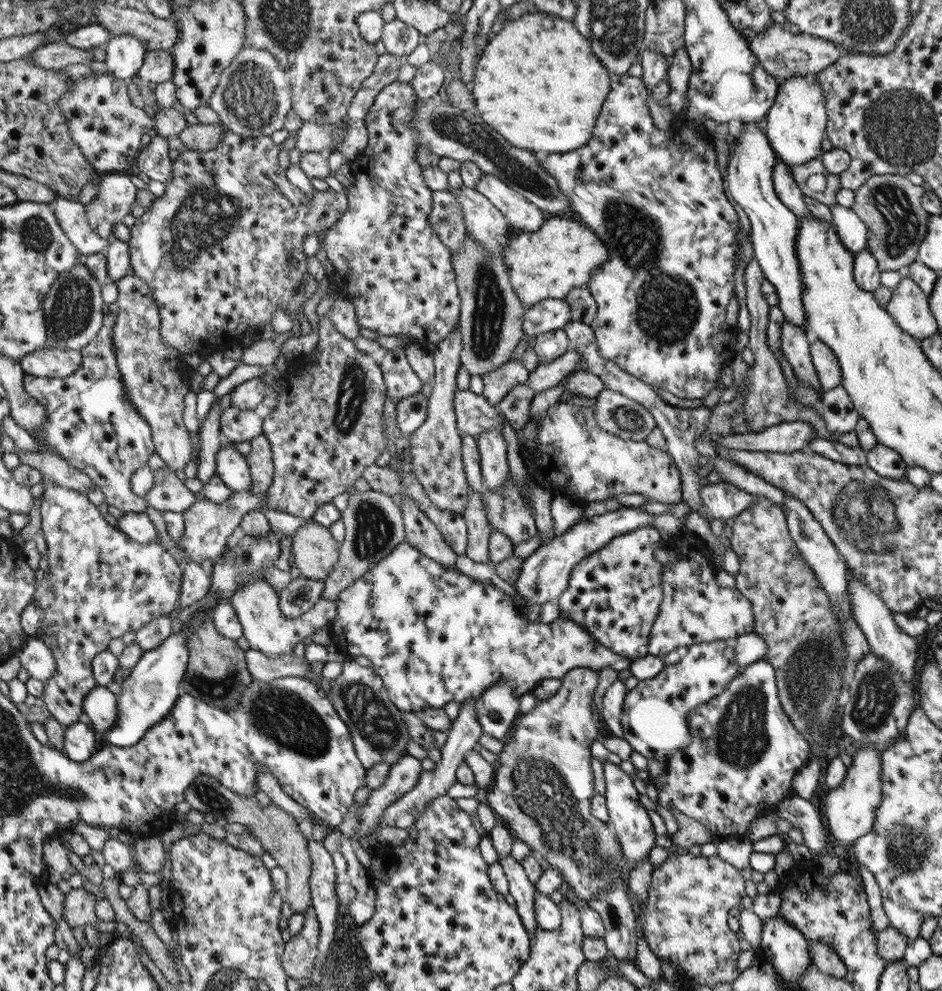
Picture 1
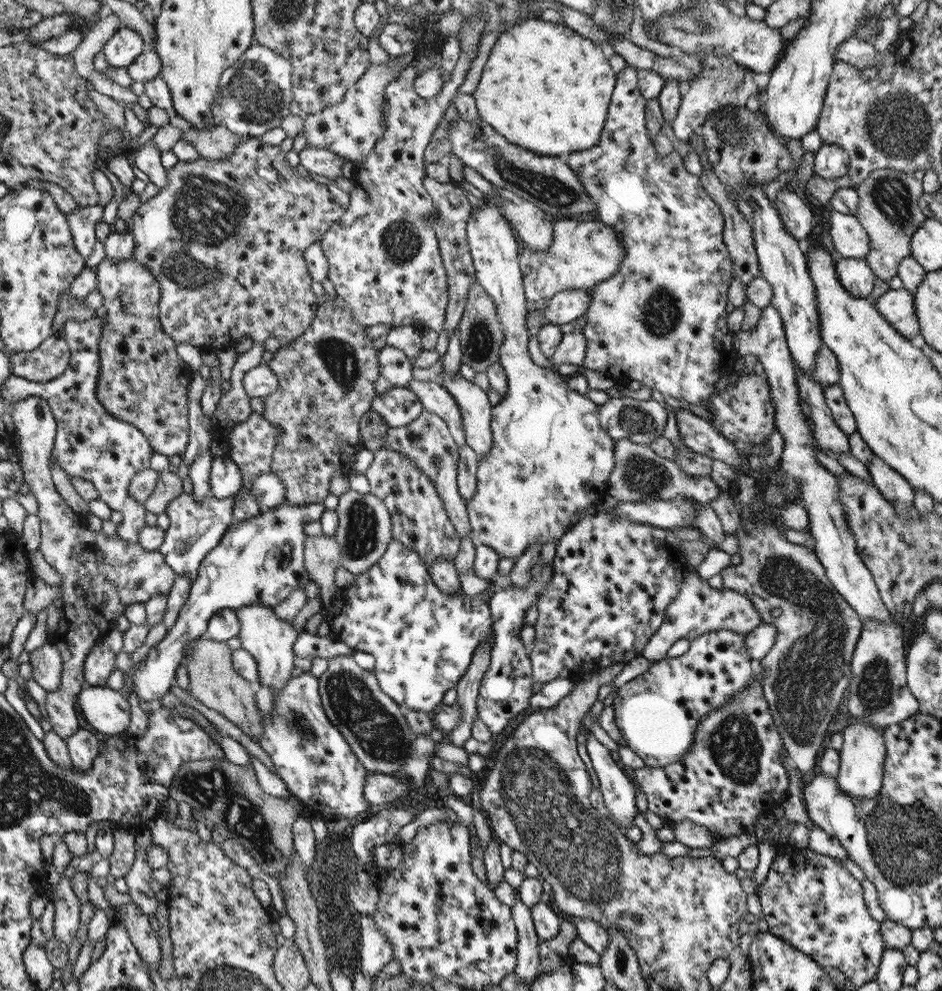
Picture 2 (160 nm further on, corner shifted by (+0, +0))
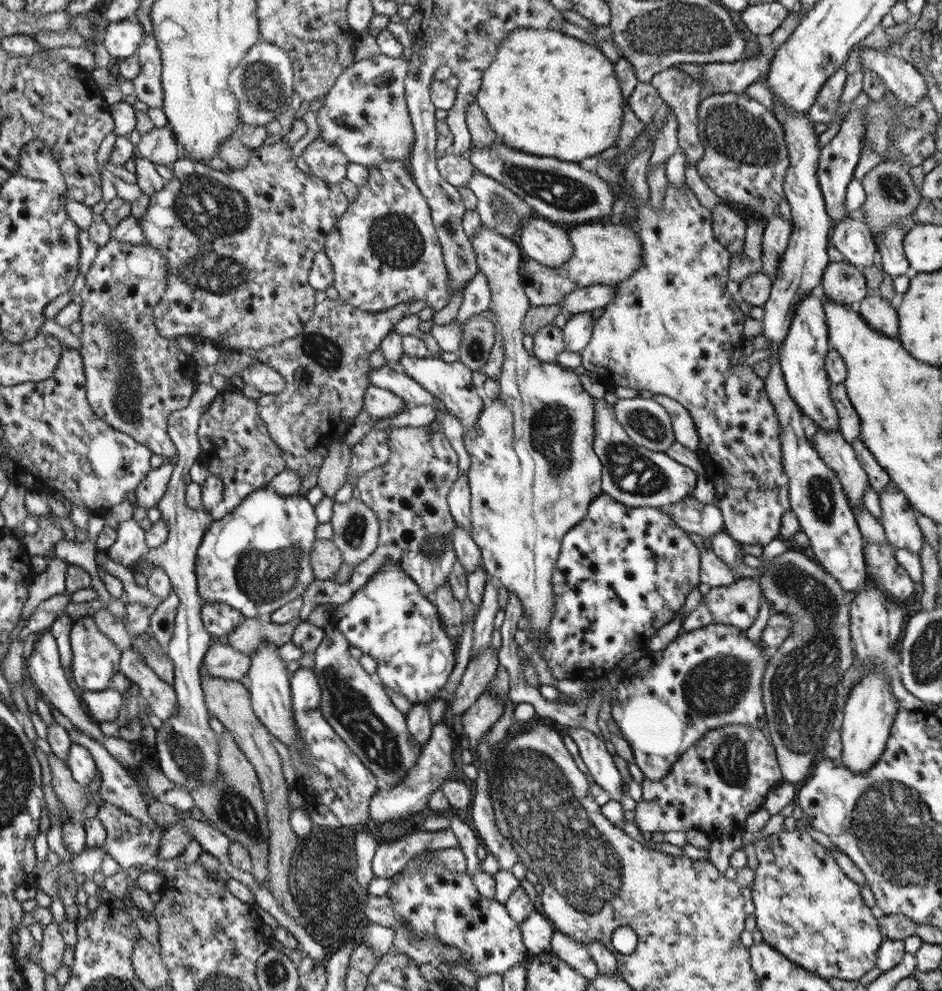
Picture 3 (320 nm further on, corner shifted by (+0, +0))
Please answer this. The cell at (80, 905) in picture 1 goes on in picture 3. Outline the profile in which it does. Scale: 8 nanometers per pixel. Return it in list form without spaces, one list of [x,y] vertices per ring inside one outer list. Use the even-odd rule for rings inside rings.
[[[50,923],[44,928],[44,938],[40,942],[38,951],[38,964],[46,975],[53,974],[62,964],[62,954],[66,950],[66,945],[62,941],[59,925]]]

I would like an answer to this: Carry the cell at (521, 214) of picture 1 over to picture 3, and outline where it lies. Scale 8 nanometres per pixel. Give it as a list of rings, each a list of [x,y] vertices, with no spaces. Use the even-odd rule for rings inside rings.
[[[530,217],[516,239],[525,258],[550,268],[563,266],[575,254],[568,232],[542,217]]]

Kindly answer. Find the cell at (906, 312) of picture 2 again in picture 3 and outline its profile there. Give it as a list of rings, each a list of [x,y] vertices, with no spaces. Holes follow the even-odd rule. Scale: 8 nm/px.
[[[870,292],[862,299],[858,307],[858,315],[880,335],[894,339],[900,336],[897,308],[894,308],[878,293]]]

